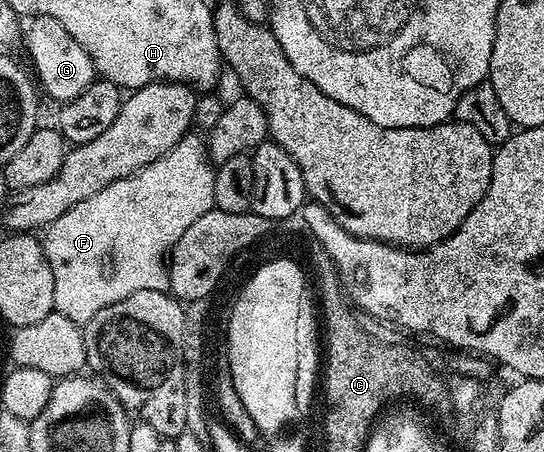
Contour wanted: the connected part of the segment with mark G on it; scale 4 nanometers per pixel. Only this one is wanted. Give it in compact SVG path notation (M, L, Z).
M37 16L29 19L27 24L22 42L28 46L28 54L32 58L30 66L43 95L47 99L49 96L50 99L56 100L55 102L78 98L78 94L82 94L82 90L86 90L86 86L90 86L98 76L90 54L86 54L86 50L78 46L74 34L68 33L66 26L62 26L62 22L54 18Z

